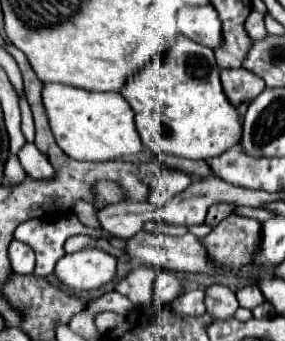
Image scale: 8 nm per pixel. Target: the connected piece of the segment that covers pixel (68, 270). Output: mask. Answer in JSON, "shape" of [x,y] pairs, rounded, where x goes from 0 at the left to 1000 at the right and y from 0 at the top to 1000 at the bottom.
{"shape":[[[340,727],[228,745],[193,780],[200,821],[263,856],[319,856],[361,845],[404,815],[404,798],[411,757]]]}

